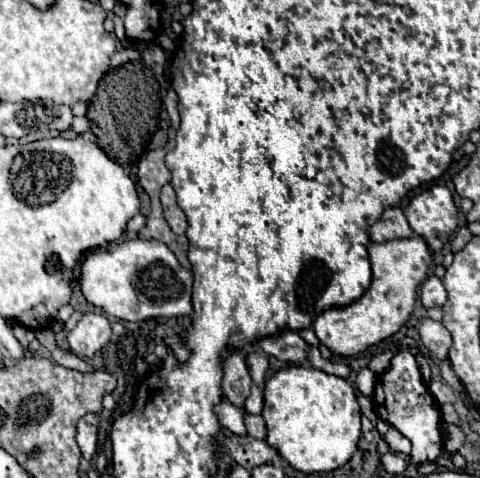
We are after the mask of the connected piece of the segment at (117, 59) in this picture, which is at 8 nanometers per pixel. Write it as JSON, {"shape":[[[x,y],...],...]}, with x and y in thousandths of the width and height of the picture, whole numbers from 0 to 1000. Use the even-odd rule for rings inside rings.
{"shape":[[[254,103],[231,119],[231,140],[242,142],[258,132],[281,126],[292,126],[288,107],[279,107],[279,103]]]}

